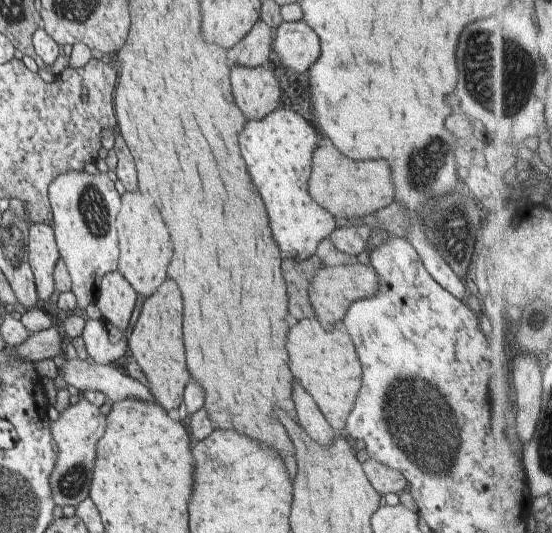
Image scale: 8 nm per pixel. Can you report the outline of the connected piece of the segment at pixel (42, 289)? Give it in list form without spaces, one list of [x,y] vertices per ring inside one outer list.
[[[46,223],[30,226],[28,259],[33,271],[36,292],[40,304],[50,302],[55,291],[55,265],[59,261],[59,249],[54,239],[54,229]]]

